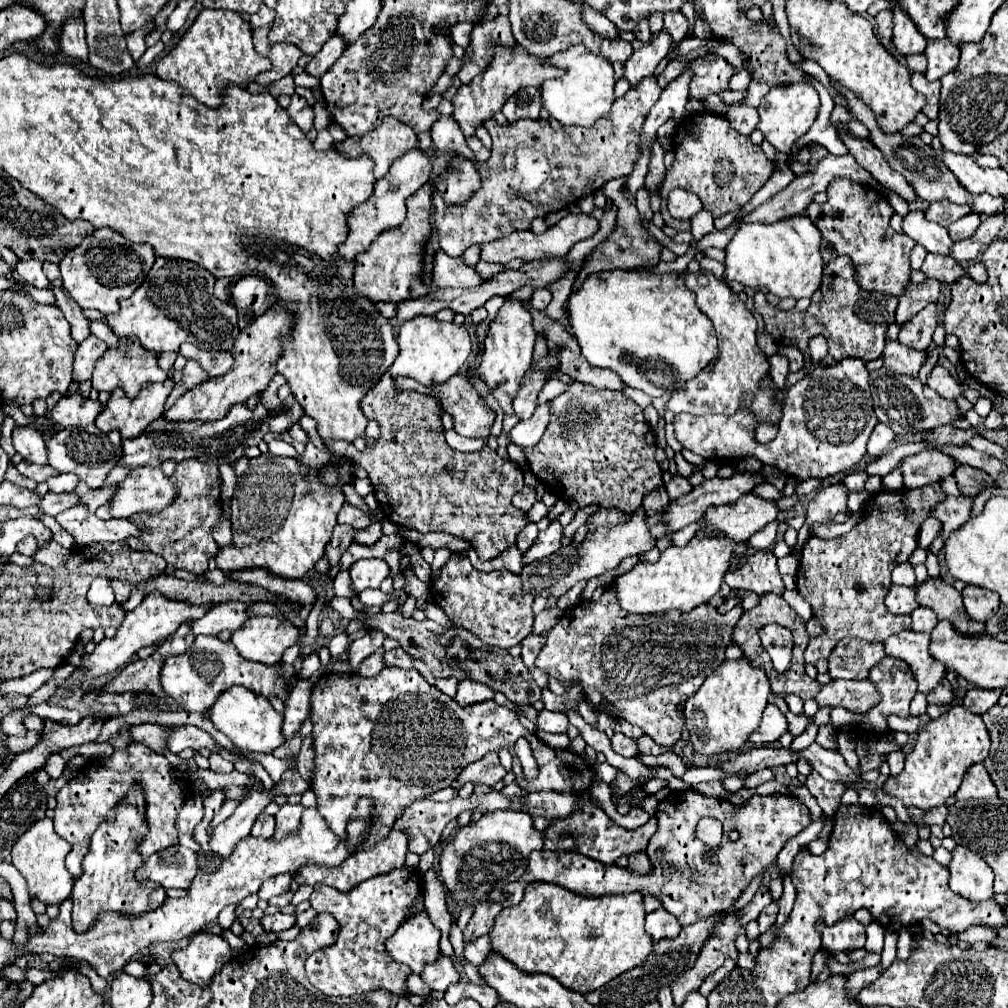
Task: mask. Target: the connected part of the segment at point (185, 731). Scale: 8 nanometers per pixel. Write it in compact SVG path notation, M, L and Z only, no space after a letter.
M176 726L172 736L170 736L170 744L168 744L170 752L182 752L186 748L194 748L194 750L200 750L200 748L208 748L210 752L216 752L220 754L222 758L230 760L232 764L238 762L238 760L248 760L252 764L258 764L258 760L254 758L248 758L246 754L242 752L236 752L236 750L228 750L224 746L220 746L208 732L196 728L196 726Z

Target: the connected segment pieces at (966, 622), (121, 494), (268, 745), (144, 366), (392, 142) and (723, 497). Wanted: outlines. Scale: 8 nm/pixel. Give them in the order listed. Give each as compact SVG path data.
M928 578L916 586L916 600L920 606L932 608L938 620L950 620L962 634L982 634L984 624L972 622L964 610L962 594L942 578Z
M134 468L110 498L110 514L128 518L138 512L160 512L174 500L174 484L160 468Z
M230 686L226 692L218 696L218 700L208 710L208 716L214 724L214 728L222 734L226 734L234 746L248 750L248 752L272 752L278 748L282 740L282 714L278 714L270 700L248 690L242 686Z
M120 340L118 350L108 350L98 360L94 374L92 374L92 388L96 388L98 392L108 392L108 394L112 394L116 388L122 388L128 398L136 398L140 388L146 382L164 382L166 378L168 378L168 374L158 368L154 354L140 348L140 344L136 340Z
M390 118L360 138L346 138L344 142L336 142L334 150L350 158L362 154L370 156L376 164L376 180L380 180L396 158L404 156L416 146L418 138L414 130L398 118Z
M736 472L730 478L704 480L690 494L670 502L670 508L664 520L666 524L670 524L668 532L676 532L700 520L710 506L730 504L738 500L742 494L750 492L756 484L762 484L762 482L764 478L760 474L750 474L750 472Z

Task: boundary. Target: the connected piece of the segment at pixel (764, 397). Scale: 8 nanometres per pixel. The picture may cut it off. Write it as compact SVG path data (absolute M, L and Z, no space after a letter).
M682 272L686 286L696 296L696 306L712 320L718 336L718 358L702 368L702 372L686 382L686 388L678 388L672 398L666 402L664 410L674 414L688 412L694 416L706 414L734 414L738 410L740 398L746 392L754 392L752 412L756 414L758 422L780 422L782 406L774 406L774 386L768 390L758 390L762 376L768 374L768 358L756 346L756 318L748 312L746 304L738 298L738 294L722 280L712 274L712 286L702 286L698 282L698 272Z

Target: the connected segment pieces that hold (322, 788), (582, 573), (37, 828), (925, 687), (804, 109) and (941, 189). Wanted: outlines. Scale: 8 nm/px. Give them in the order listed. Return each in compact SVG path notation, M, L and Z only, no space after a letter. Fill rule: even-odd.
M384 666L372 678L324 674L312 688L310 718L314 724L314 776L310 786L328 828L346 840L346 828L358 800L370 798L374 802L370 836L358 844L358 850L378 844L392 830L398 814L412 802L452 786L466 764L502 748L512 752L518 738L530 742L536 762L542 764L538 778L526 782L514 756L514 774L522 790L578 794L578 778L594 778L592 766L582 756L544 744L518 722L514 710L498 706L494 700L462 708L436 686L430 686L416 670Z
M642 508L632 512L632 518L624 524L618 524L614 528L606 528L606 532L594 532L594 536L588 534L588 540L582 544L580 552L574 550L574 546L560 548L554 552L554 556L544 556L542 560L530 562L522 568L522 590L530 592L532 596L544 596L544 598L560 598L566 594L578 580L590 580L594 576L600 576L608 570L614 570L626 556L636 556L640 552L646 552L654 546L654 540L650 536L650 528L644 522Z
M50 818L38 820L28 832L24 832L18 838L18 842L12 848L12 864L26 878L30 898L38 898L48 906L48 904L62 904L70 896L74 880L64 866L64 858L68 852L70 852L70 844L54 832Z
M904 630L884 640L886 654L904 660L910 666L918 682L918 690L924 694L934 690L934 686L938 686L940 680L946 676L946 672L942 672L942 664L934 664L934 660L930 660L928 646L930 636L912 630Z
M808 82L788 84L788 86L782 86L782 88L770 88L770 92L762 98L762 104L758 106L758 112L760 112L758 130L764 134L764 138L778 152L790 154L790 150L796 144L796 140L800 136L804 136L808 132L808 128L812 126L812 122L816 120L818 108L820 108L818 92Z
M836 84L836 88L846 96L848 104L850 104L850 112L862 122L866 124L866 128L870 130L870 142L874 142L874 146L878 146L882 150L882 154L886 156L888 164L900 172L908 184L914 188L914 192L918 194L918 198L926 200L926 202L936 202L936 200L950 200L954 204L968 204L972 206L972 210L976 214L996 214L998 210L1002 210L1002 206L1006 204L1006 200L1002 196L990 196L990 194L970 194L958 180L956 176L946 168L946 164L940 160L940 156L934 152L932 146L926 146L918 136L914 138L904 138L902 134L884 134L876 122L876 118L870 114L870 110L866 108L866 104L862 104L862 100L858 100L852 92L844 92L844 88L840 88L840 84Z

